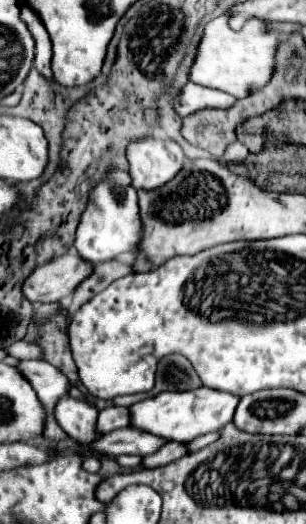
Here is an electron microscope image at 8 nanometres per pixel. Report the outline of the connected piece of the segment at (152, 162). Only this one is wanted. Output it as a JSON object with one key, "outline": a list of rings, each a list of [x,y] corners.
{"outline":[[[147,137],[133,141],[133,145],[127,147],[127,159],[129,175],[133,177],[133,189],[141,191],[157,189],[173,179],[185,163],[185,153],[173,141]]]}

